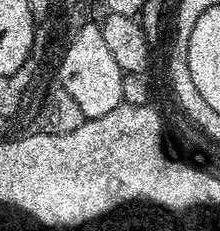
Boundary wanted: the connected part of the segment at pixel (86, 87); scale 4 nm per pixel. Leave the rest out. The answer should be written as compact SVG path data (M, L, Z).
M88 21L82 25L76 35L76 43L73 43L71 51L68 52L68 58L60 55L59 60L64 63L66 93L74 97L74 102L82 108L85 119L106 117L110 109L118 109L118 105L124 102L122 81L125 74L118 71L118 64L115 63L114 56L110 54L106 40L102 37L99 22Z

